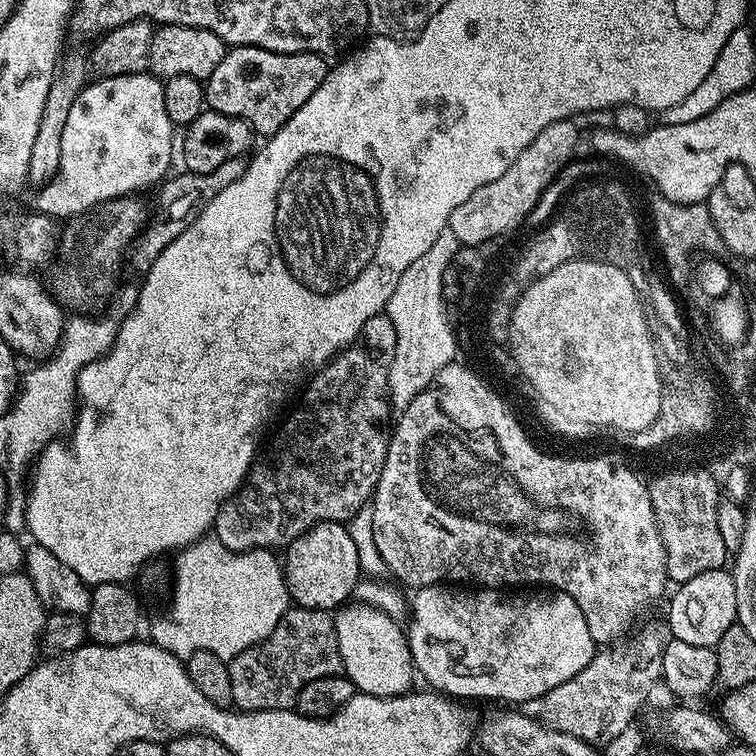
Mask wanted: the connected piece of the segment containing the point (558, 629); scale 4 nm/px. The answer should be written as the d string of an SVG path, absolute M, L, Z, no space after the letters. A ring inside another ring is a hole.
M431 584L429 588L421 588L415 593L416 597L410 600L410 616L412 612L412 622L406 626L408 645L412 651L412 663L415 671L424 675L425 685L431 686L440 694L447 694L452 698L465 696L468 700L509 700L509 705L524 706L527 700L539 701L548 695L548 692L564 682L570 682L574 674L578 674L591 662L593 656L598 651L598 645L592 640L590 626L586 626L586 618L578 606L576 599L569 592L559 590L528 590L525 596L503 596L503 591L495 588L477 587L477 592L467 592L464 586L445 586L444 584Z

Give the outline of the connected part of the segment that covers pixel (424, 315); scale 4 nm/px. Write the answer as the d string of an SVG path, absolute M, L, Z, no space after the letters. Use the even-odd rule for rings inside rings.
M447 227L444 228L442 234L438 236L438 240L434 242L434 246L432 246L430 250L428 250L427 253L423 255L423 258L415 262L412 262L410 266L408 266L406 270L403 271L402 278L398 280L398 285L396 285L394 292L390 296L390 302L388 303L386 309L386 315L390 317L392 323L395 326L396 344L395 344L395 360L391 362L390 374L388 375L388 391L392 405L397 411L400 412L404 411L410 398L416 398L418 394L424 392L425 389L430 387L430 380L428 376L430 376L430 374L432 374L432 372L434 372L436 368L440 368L440 366L442 366L442 364L444 364L444 362L446 362L446 360L450 358L450 354L452 354L452 336L450 336L450 330L448 330L448 326L444 326L446 322L444 322L444 310L442 310L442 301L444 301L448 296L447 291L444 290L444 284L446 282L447 285L448 282L448 276L446 280L446 274L452 262L453 264L455 263L455 260L459 255L460 248L461 244L456 239L454 232Z

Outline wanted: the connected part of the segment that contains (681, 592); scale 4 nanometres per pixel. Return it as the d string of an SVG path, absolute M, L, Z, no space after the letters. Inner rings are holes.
M724 568L706 570L706 574L698 574L698 578L690 578L690 582L679 585L675 590L677 592L673 594L672 601L668 604L668 628L672 631L670 632L671 639L681 639L682 642L688 642L693 646L715 649L726 630L729 630L732 624L737 623L738 598L736 597L736 583L731 571Z

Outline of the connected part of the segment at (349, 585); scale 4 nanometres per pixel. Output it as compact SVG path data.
M343 523L319 524L289 545L286 555L288 561L285 559L282 567L288 581L288 595L299 607L333 610L353 599L356 586L362 579L362 571L358 548Z

